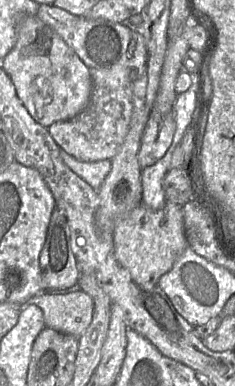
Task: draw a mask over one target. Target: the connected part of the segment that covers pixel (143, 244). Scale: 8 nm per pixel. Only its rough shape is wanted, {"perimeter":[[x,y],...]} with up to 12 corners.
{"perimeter":[[141,203],[115,221],[118,263],[158,285],[188,246],[183,207]]}

